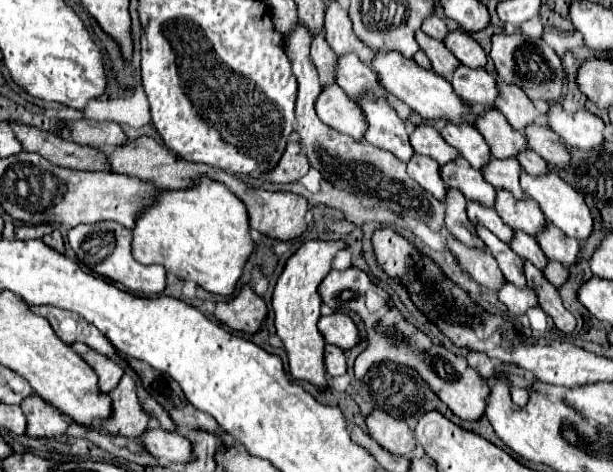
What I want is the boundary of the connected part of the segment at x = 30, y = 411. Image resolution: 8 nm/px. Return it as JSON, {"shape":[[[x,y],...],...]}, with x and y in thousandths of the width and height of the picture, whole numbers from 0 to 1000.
{"shape":[[[62,837],[42,841],[33,862],[42,879],[42,922],[49,926],[91,926],[111,905],[111,888]]]}

